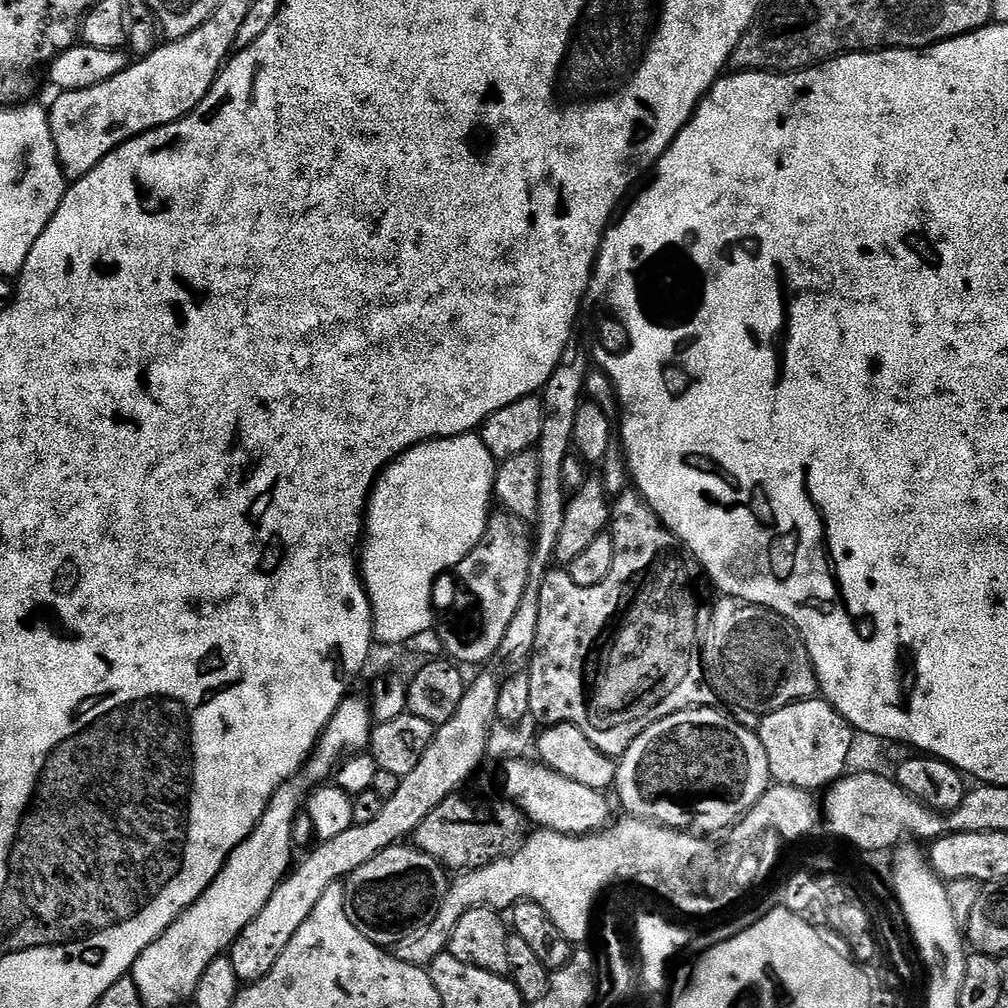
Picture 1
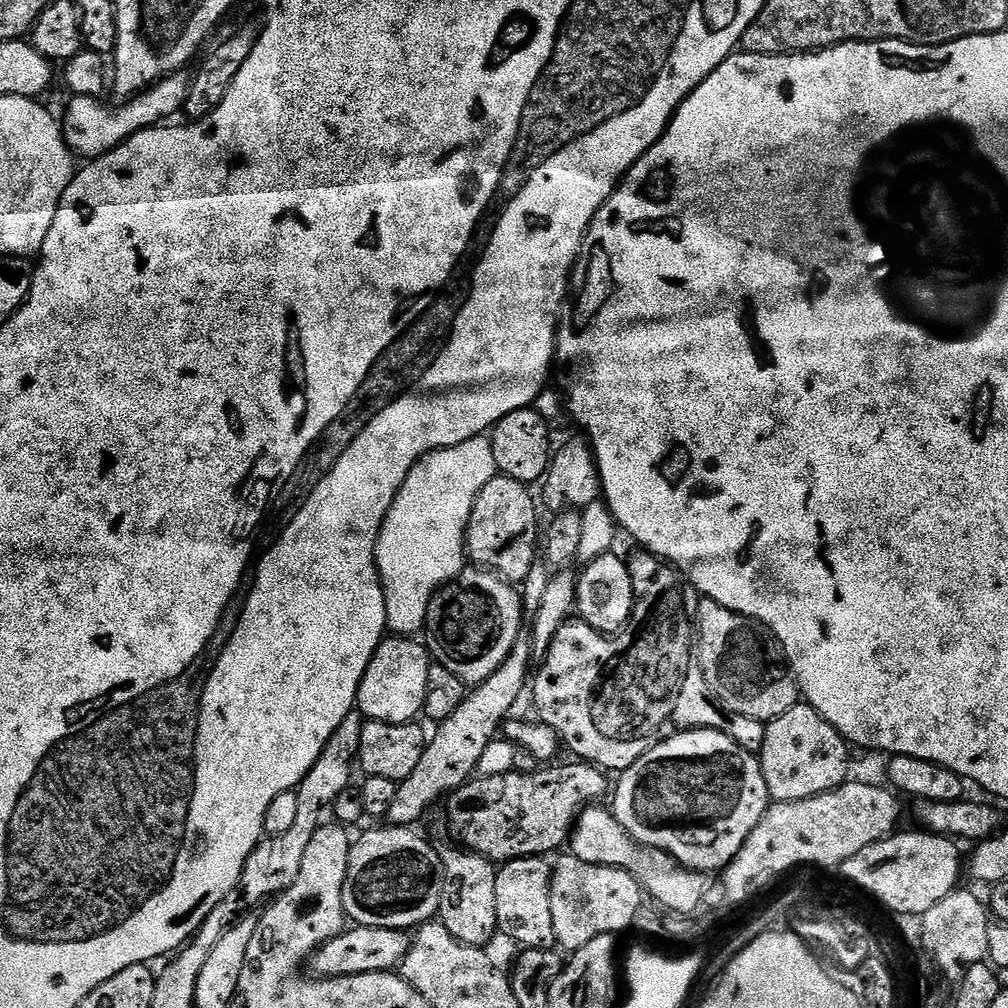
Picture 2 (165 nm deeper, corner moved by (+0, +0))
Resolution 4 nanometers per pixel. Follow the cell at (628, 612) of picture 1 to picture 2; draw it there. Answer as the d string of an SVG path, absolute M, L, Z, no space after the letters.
M636 550L633 556L627 557L628 569L630 570L630 582L634 586L634 598L636 604L632 608L632 617L628 619L628 626L622 632L615 634L605 634L594 630L585 620L579 618L569 618L567 622L554 634L554 642L550 642L550 650L539 661L540 669L535 669L534 675L530 680L530 696L532 692L532 704L536 707L539 723L550 726L560 737L563 747L569 748L573 752L573 757L589 764L595 764L601 770L613 768L616 774L625 772L642 754L646 754L654 746L666 742L671 736L677 736L680 732L689 732L691 728L713 728L738 742L746 751L759 754L762 750L762 742L766 742L766 724L765 721L746 718L742 714L733 714L724 704L717 701L708 689L706 678L702 674L702 666L698 655L698 606L701 602L701 595L687 578L684 573L677 568L672 567L666 560L660 559L659 556L653 556L651 552Z

